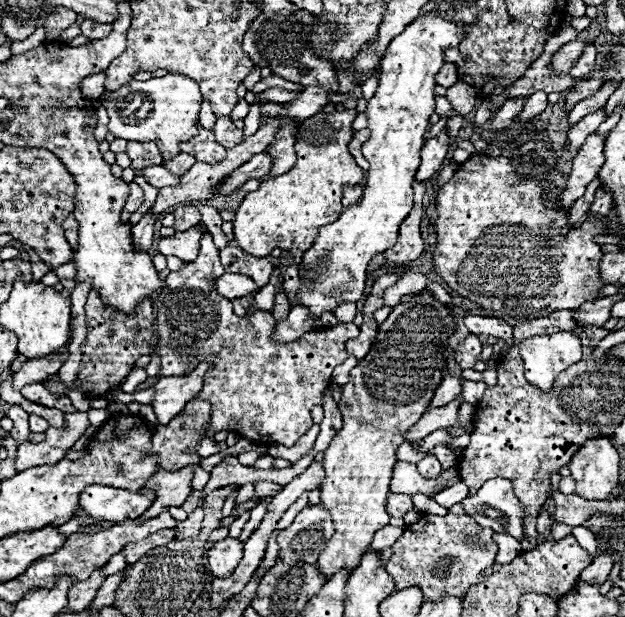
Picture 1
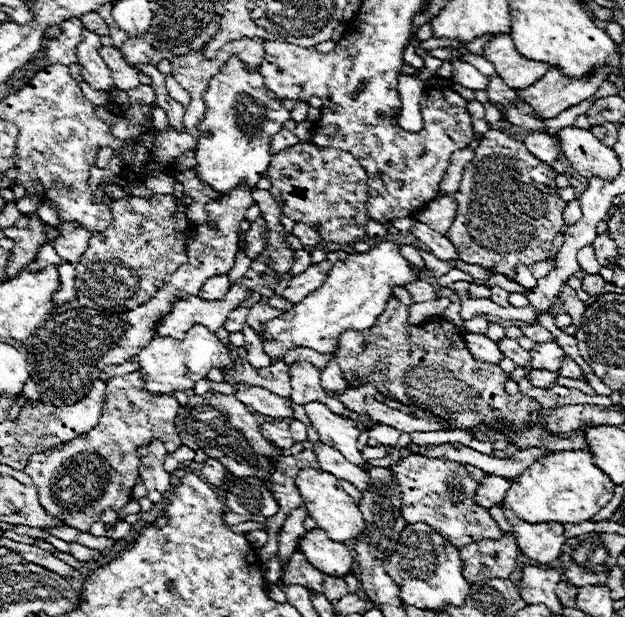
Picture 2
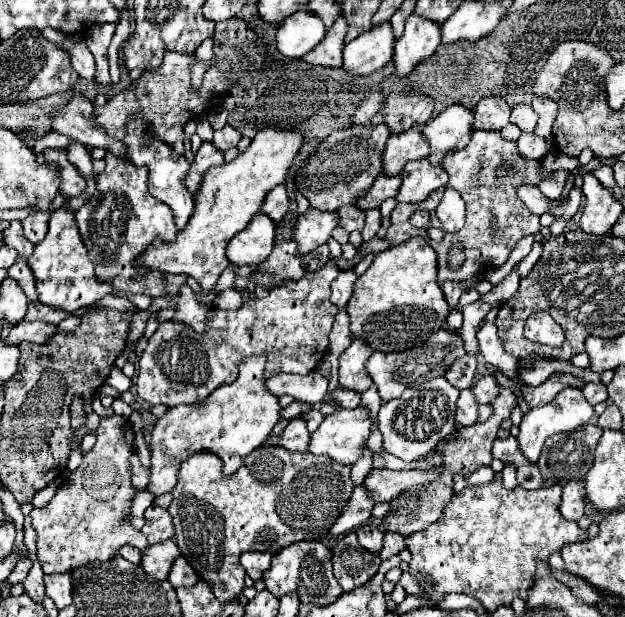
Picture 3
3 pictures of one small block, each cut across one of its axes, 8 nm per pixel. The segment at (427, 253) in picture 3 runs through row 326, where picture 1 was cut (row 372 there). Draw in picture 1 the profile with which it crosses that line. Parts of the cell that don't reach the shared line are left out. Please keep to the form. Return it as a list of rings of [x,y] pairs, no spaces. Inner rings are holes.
[[[422,292],[418,296],[410,296],[406,304],[394,306],[388,320],[380,324],[378,336],[372,344],[372,350],[356,368],[350,372],[350,382],[342,386],[342,400],[340,400],[340,412],[344,416],[344,428],[334,436],[330,446],[324,452],[324,468],[326,478],[320,486],[322,492],[322,504],[328,508],[336,534],[328,540],[326,548],[322,550],[318,558],[318,570],[326,580],[330,580],[338,570],[348,570],[348,574],[360,564],[364,552],[370,550],[370,542],[374,534],[384,528],[390,520],[386,514],[386,498],[388,498],[388,484],[392,478],[392,470],[396,464],[396,448],[400,442],[404,442],[404,432],[414,426],[420,416],[426,412],[428,402],[386,402],[386,400],[432,400],[434,388],[440,384],[442,378],[442,366],[446,364],[446,358],[442,358],[444,346],[456,328],[454,318],[446,304],[436,302],[430,292]]]

